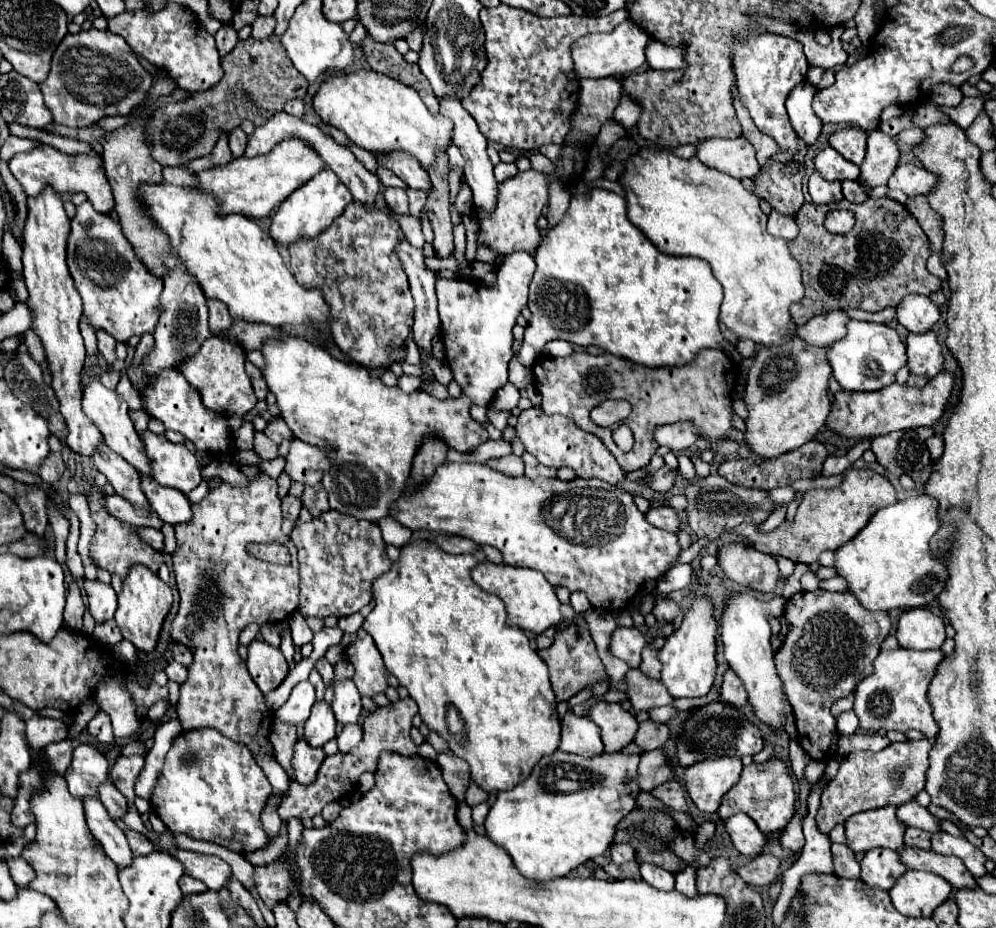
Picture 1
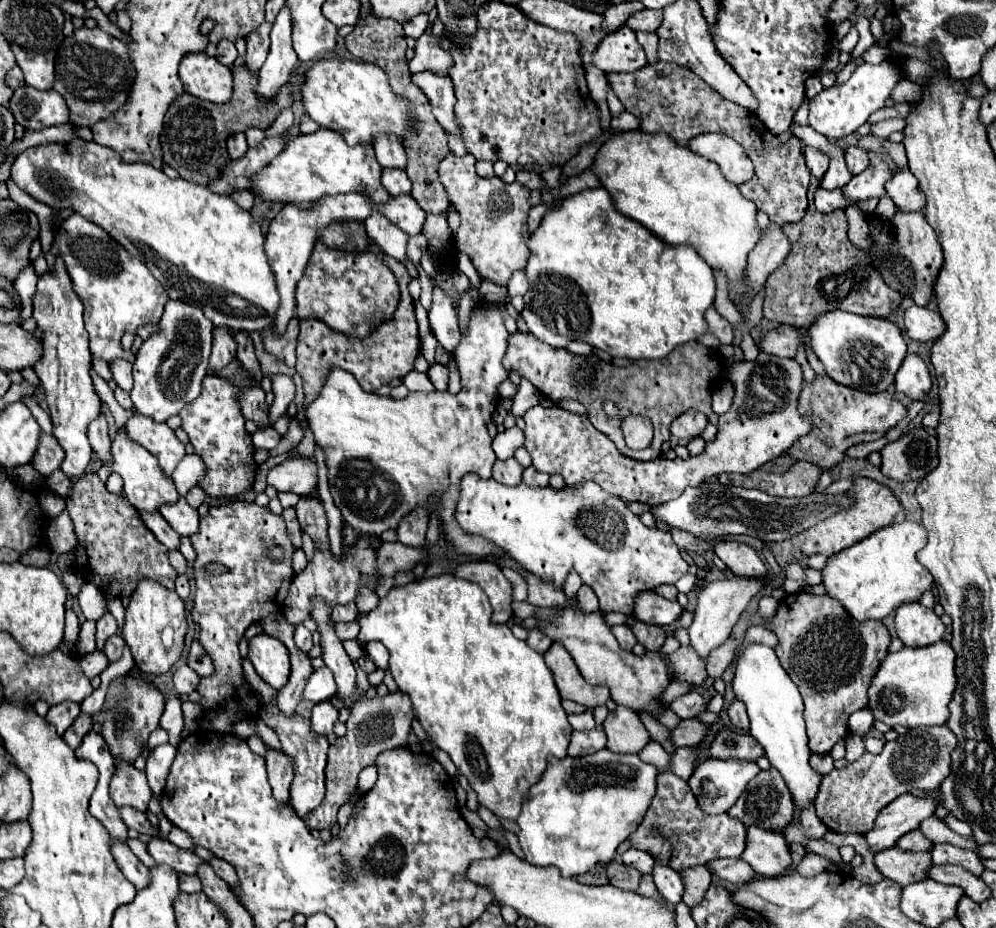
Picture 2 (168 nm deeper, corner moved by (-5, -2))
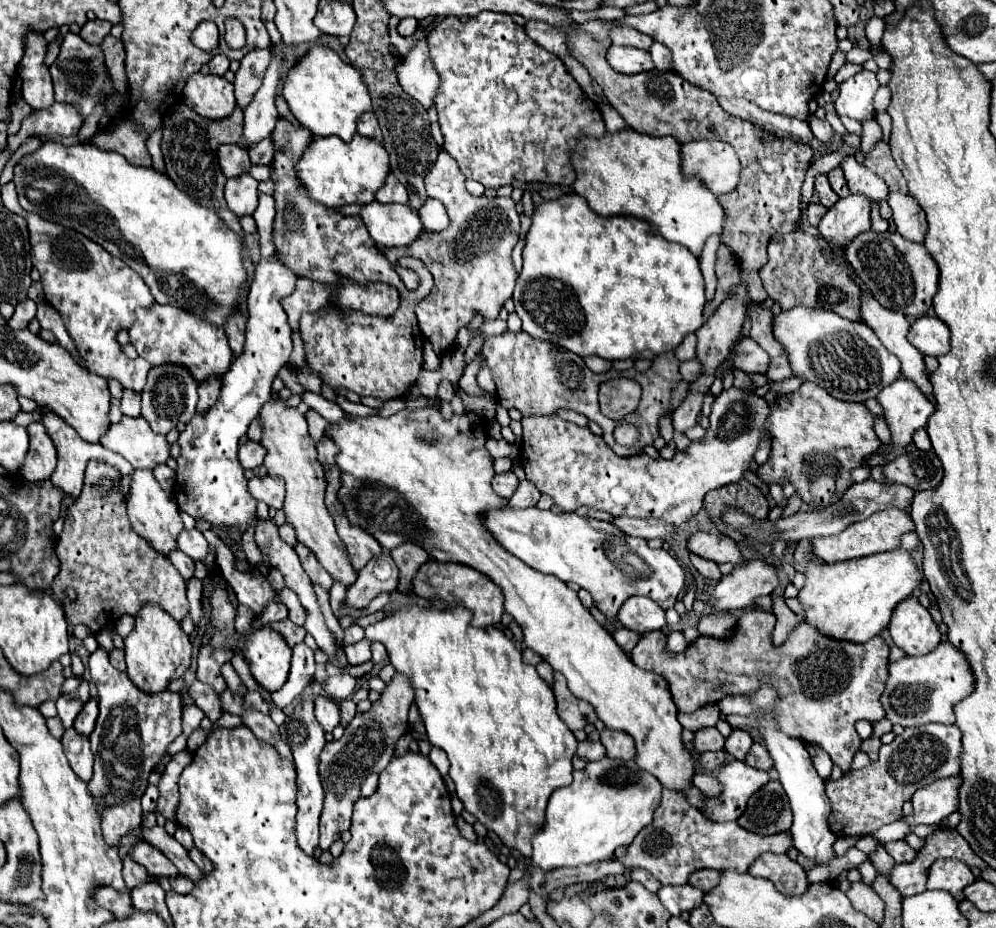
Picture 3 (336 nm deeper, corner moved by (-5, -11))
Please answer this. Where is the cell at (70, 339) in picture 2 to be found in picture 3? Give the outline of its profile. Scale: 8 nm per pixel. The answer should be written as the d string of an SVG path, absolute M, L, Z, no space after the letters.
M43 407L43 419L41 419L41 421L43 421L43 425L47 427L47 431L49 431L49 435L51 435L53 443L55 443L55 447L57 447L57 455L59 455L57 469L55 469L55 473L51 475L51 481L53 481L55 487L63 489L65 493L69 493L69 495L73 495L73 497L77 497L77 495L81 493L83 473L85 473L85 467L87 467L87 463L89 463L91 459L105 461L105 463L113 465L121 475L130 475L134 470L125 459L121 459L117 453L107 451L103 445L99 445L99 443L93 445L93 443L83 441L83 439L79 437L79 433L75 433L75 429L71 429L71 425L67 425L67 421L63 421L63 419L61 419L59 415L55 415L51 409Z

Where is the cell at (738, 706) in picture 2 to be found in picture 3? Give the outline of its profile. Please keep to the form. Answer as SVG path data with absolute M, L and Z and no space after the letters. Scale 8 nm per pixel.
M735 729L725 741L725 751L729 751L735 759L743 759L749 753L751 745L753 745L753 737L743 729Z

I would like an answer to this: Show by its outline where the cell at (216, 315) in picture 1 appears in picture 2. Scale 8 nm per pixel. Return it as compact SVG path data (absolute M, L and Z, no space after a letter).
M217 328L213 330L213 350L211 350L211 358L209 358L209 372L219 372L219 368L223 370L233 358L235 358L235 340L231 340L231 330L227 328Z

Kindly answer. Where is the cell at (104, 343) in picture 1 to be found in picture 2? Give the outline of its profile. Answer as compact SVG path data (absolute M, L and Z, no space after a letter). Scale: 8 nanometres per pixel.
M115 360L115 362L111 364L111 370L113 370L113 378L115 378L117 386L123 388L125 392L131 392L131 388L133 388L131 364L125 362L125 360Z

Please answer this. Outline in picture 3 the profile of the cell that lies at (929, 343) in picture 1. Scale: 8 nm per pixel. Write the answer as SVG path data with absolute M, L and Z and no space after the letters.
M905 377L887 385L877 401L885 409L885 421L891 429L893 443L897 447L905 447L911 443L911 435L925 427L929 417L935 413L935 405L921 393L921 389L907 381Z

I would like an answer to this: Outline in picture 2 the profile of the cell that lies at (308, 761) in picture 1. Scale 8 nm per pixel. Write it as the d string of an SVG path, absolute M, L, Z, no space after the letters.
M263 704L261 706L261 712L259 712L261 720L275 730L279 742L281 742L281 748L285 752L289 752L293 756L293 762L295 762L295 778L291 782L291 806L295 808L295 812L305 818L307 814L311 814L325 798L325 764L327 764L327 748L329 748L329 742L325 736L317 734L311 724L309 724L309 718L303 718L303 716L285 716L275 704Z

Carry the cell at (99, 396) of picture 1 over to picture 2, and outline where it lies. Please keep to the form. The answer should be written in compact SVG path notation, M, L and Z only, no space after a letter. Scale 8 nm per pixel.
M119 428L117 432L117 438L113 440L113 446L111 446L111 464L103 465L97 475L99 478L106 482L110 474L119 474L123 478L123 494L125 498L139 510L139 512L159 512L159 508L163 504L175 504L179 494L175 490L175 484L169 476L163 474L163 470L159 468L159 462L155 460L155 456L151 456L151 452L147 452L145 448L141 448L139 444L131 442L123 428Z

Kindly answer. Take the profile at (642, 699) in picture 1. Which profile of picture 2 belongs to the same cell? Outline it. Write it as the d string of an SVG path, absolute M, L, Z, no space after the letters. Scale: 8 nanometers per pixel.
M691 690L691 694L685 694L677 700L671 702L671 710L679 716L679 718L695 718L699 716L701 712L707 710L707 700L697 692L697 690Z

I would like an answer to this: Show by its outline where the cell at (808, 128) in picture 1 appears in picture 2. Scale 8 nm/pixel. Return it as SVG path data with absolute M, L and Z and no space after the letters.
M807 146L805 148L805 164L807 164L807 168L809 168L809 172L811 172L811 176L815 176L815 178L823 178L823 174L827 172L827 166L829 166L829 156L827 154L823 154L820 150L815 150L815 148L811 148L811 146Z

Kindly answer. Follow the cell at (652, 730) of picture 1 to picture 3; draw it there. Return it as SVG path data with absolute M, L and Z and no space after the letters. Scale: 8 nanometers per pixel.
M705 727L695 731L695 739L693 739L693 749L695 753L703 753L703 751L721 751L725 743L725 737L715 729L715 727Z

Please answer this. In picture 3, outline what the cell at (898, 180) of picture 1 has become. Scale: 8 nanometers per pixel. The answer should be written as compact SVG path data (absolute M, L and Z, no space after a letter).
M889 193L889 207L893 211L893 221L897 233L907 237L909 241L923 243L923 235L927 231L927 221L923 209L919 209L915 197L909 193Z

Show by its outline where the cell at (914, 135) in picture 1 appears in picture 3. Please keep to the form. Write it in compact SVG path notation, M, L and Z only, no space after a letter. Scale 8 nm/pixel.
M876 112L875 119L882 128L883 140L888 143L889 139L890 139L891 129L892 129L891 117L889 116L889 114L887 112L883 112L883 113Z

